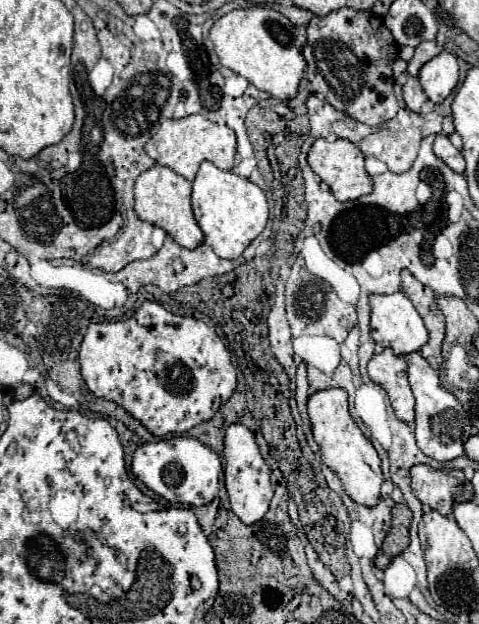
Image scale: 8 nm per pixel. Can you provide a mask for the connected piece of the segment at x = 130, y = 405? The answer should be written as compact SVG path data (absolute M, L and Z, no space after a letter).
M143 302L129 320L91 324L81 342L79 362L89 390L99 398L123 406L153 436L181 434L213 418L235 390L235 368L217 332L203 320L171 314L157 302Z

